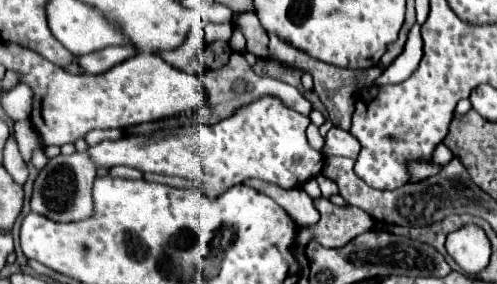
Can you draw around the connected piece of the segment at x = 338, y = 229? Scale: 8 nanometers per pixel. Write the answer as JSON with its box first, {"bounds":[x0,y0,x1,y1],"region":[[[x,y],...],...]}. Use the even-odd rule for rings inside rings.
{"bounds":[298,198,375,248],"region":[[[318,198],[316,204],[318,204],[318,210],[322,212],[322,218],[314,226],[300,228],[300,234],[298,234],[300,246],[306,246],[310,242],[310,230],[314,230],[314,238],[318,238],[322,246],[340,248],[346,242],[350,242],[350,238],[371,230],[375,224],[375,221],[371,223],[369,214],[366,214],[364,210],[358,210],[356,206],[340,208],[324,198]]]}

